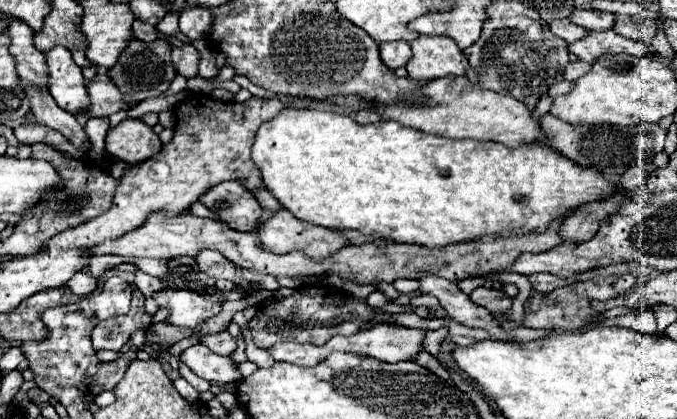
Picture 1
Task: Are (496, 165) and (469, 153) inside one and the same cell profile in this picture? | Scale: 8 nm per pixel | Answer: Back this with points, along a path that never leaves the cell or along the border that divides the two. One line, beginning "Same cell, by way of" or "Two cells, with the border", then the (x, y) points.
Same cell, by way of (482, 159)

